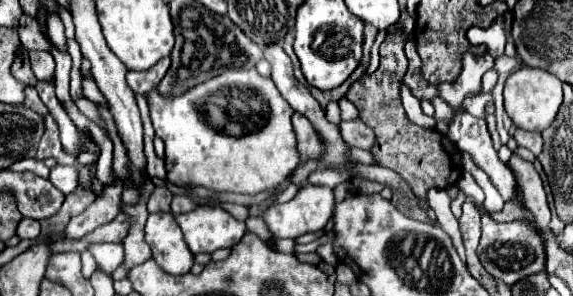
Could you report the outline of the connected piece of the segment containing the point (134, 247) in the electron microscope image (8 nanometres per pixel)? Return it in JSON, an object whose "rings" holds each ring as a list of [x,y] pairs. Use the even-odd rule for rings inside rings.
{"rings":[[[147,180],[145,184],[145,194],[143,198],[135,204],[135,206],[129,206],[129,204],[123,204],[123,214],[127,214],[129,218],[129,234],[123,240],[124,247],[124,261],[111,274],[113,280],[123,280],[127,278],[127,272],[135,265],[142,264],[152,258],[152,252],[150,246],[145,242],[144,227],[145,220],[149,216],[145,204],[147,204],[147,198],[149,198],[149,190],[153,188],[153,182]]]}

